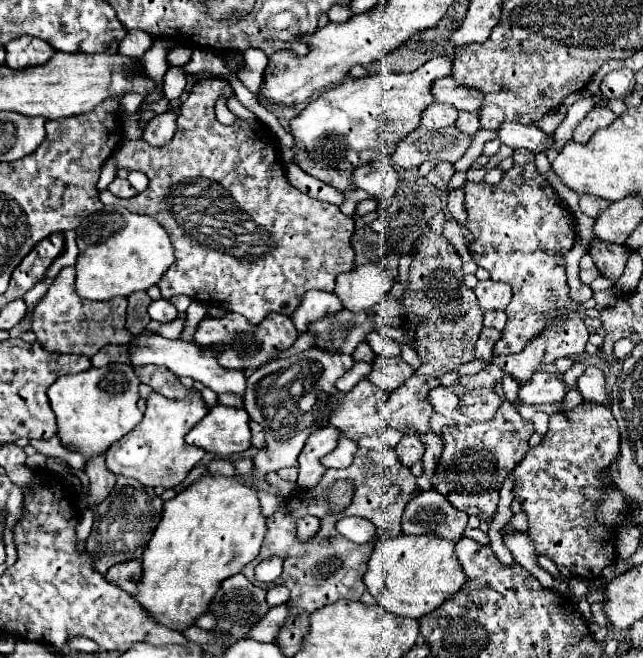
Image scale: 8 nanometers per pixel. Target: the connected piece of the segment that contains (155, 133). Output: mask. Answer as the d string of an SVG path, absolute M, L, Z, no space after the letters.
M172 111L164 115L156 115L144 129L142 139L150 143L152 147L162 147L164 143L172 141L172 135L176 131L176 115Z

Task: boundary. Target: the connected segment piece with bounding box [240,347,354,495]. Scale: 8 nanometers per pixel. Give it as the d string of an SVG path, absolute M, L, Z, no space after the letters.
M312 347L300 355L270 361L248 377L244 409L248 411L252 421L256 421L264 427L266 447L262 447L258 451L258 455L254 457L252 475L240 477L240 481L246 487L264 491L270 495L280 495L280 491L266 481L266 475L272 471L278 471L282 467L296 465L296 459L298 459L308 435L312 431L328 425L330 411L334 411L342 399L342 395L336 391L334 383L352 365L354 365L354 359L350 355L328 353L328 351L320 351L320 349Z

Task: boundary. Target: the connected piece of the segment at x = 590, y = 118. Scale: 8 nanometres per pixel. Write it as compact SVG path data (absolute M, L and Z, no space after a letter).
M594 107L584 119L582 123L574 129L574 141L580 141L580 143L588 143L588 139L598 131L598 129L604 129L608 125L612 125L616 119L616 115L606 109L606 107Z

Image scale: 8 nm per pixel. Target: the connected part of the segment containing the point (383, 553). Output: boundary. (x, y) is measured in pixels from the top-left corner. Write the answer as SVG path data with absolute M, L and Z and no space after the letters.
M398 535L376 545L376 551L368 561L364 583L386 611L420 619L440 607L448 597L456 595L466 583L466 573L458 563L450 539L438 535Z

